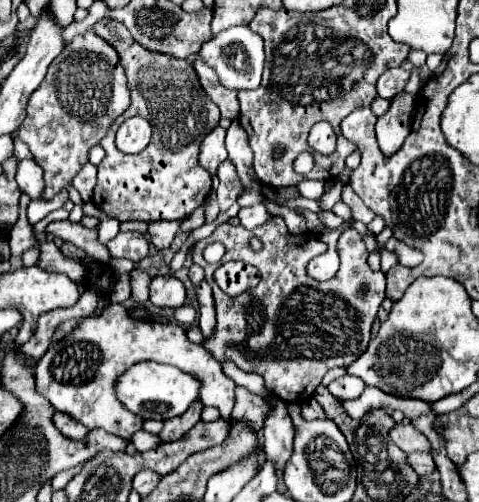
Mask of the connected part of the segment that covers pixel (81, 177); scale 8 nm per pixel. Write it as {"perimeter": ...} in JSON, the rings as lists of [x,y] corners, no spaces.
{"perimeter":[[[84,165],[82,171],[74,177],[72,181],[74,189],[80,193],[82,201],[92,201],[92,191],[94,191],[94,185],[96,185],[96,169],[94,165]]]}

